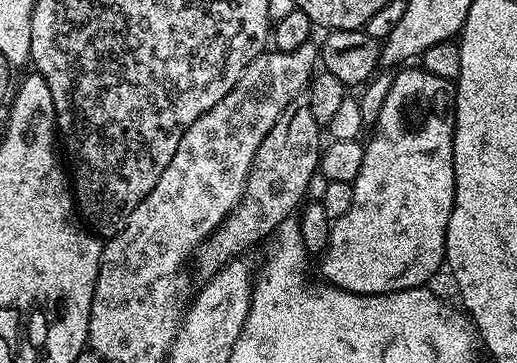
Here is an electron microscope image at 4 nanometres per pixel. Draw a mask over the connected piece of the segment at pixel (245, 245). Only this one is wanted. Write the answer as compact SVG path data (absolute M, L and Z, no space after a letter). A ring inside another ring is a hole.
M293 103L282 111L278 123L270 127L266 139L262 139L262 147L258 147L254 155L240 202L195 254L194 261L200 265L208 264L201 267L201 278L213 277L221 265L239 258L255 241L263 237L271 238L277 227L301 208L305 200L304 192L312 181L312 173L314 177L320 164L320 133L322 137L322 127L314 115L310 115L307 103Z

